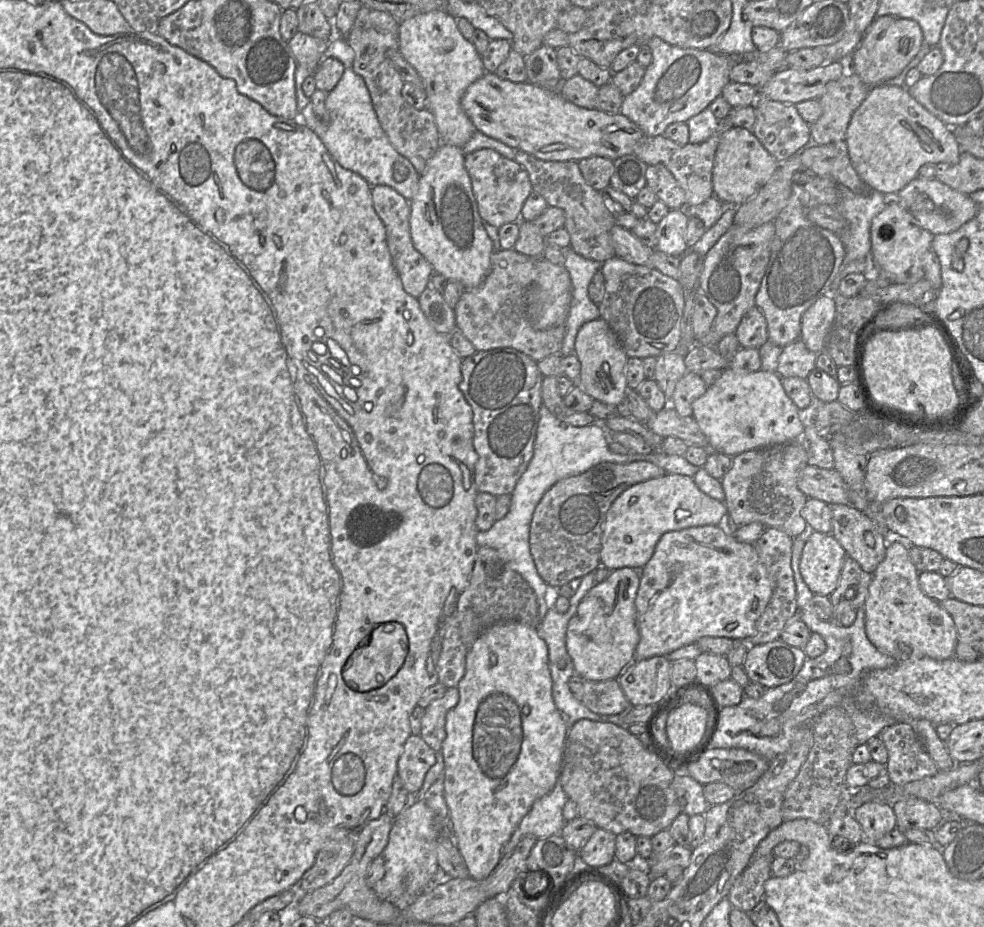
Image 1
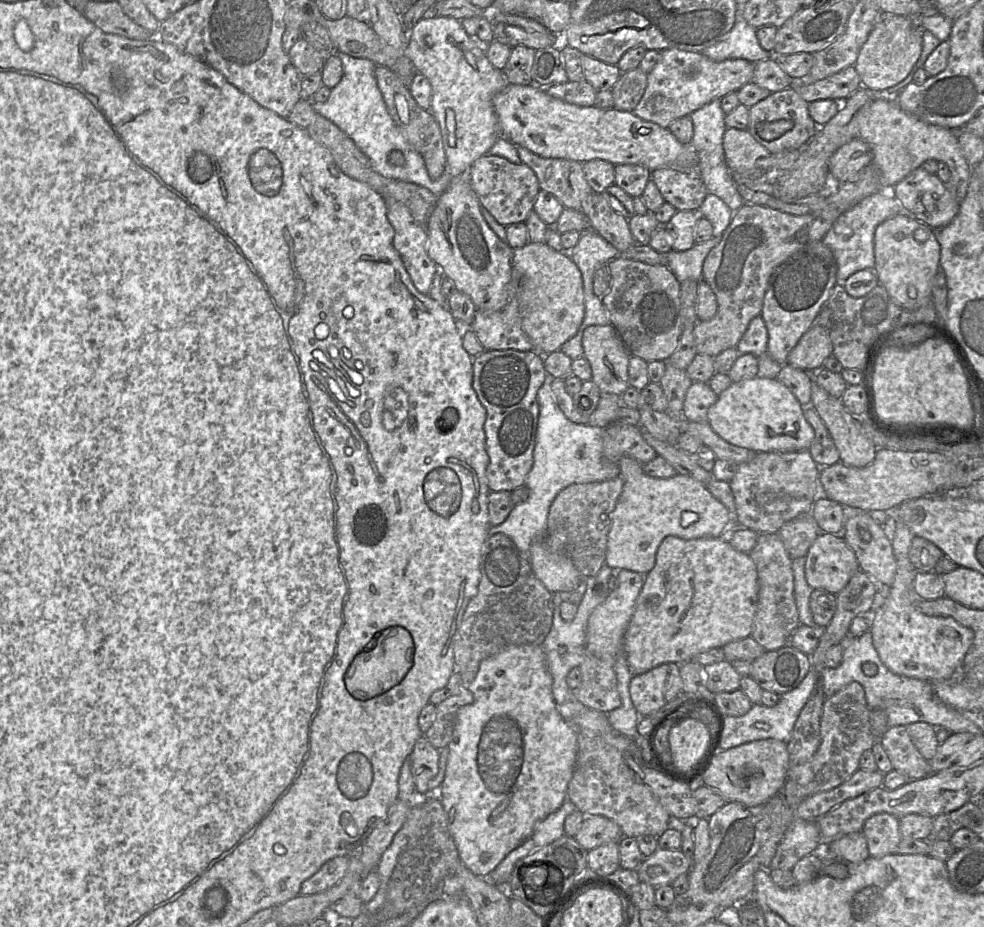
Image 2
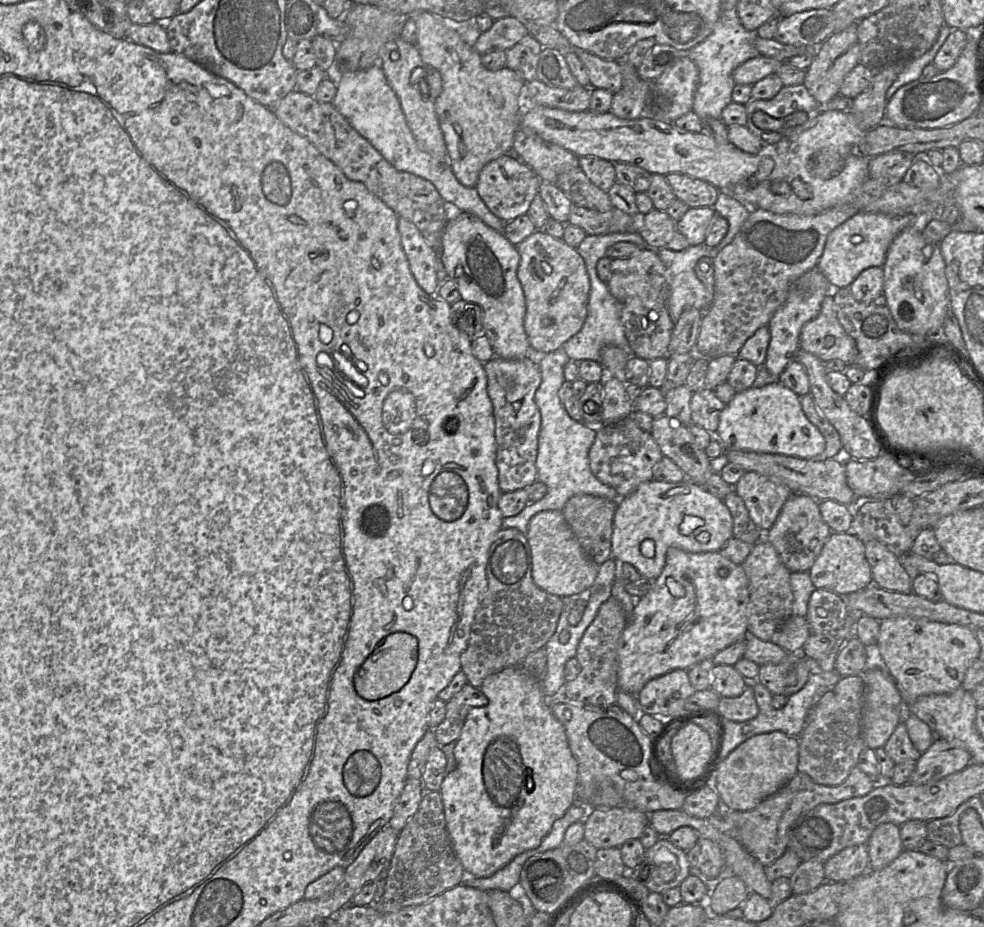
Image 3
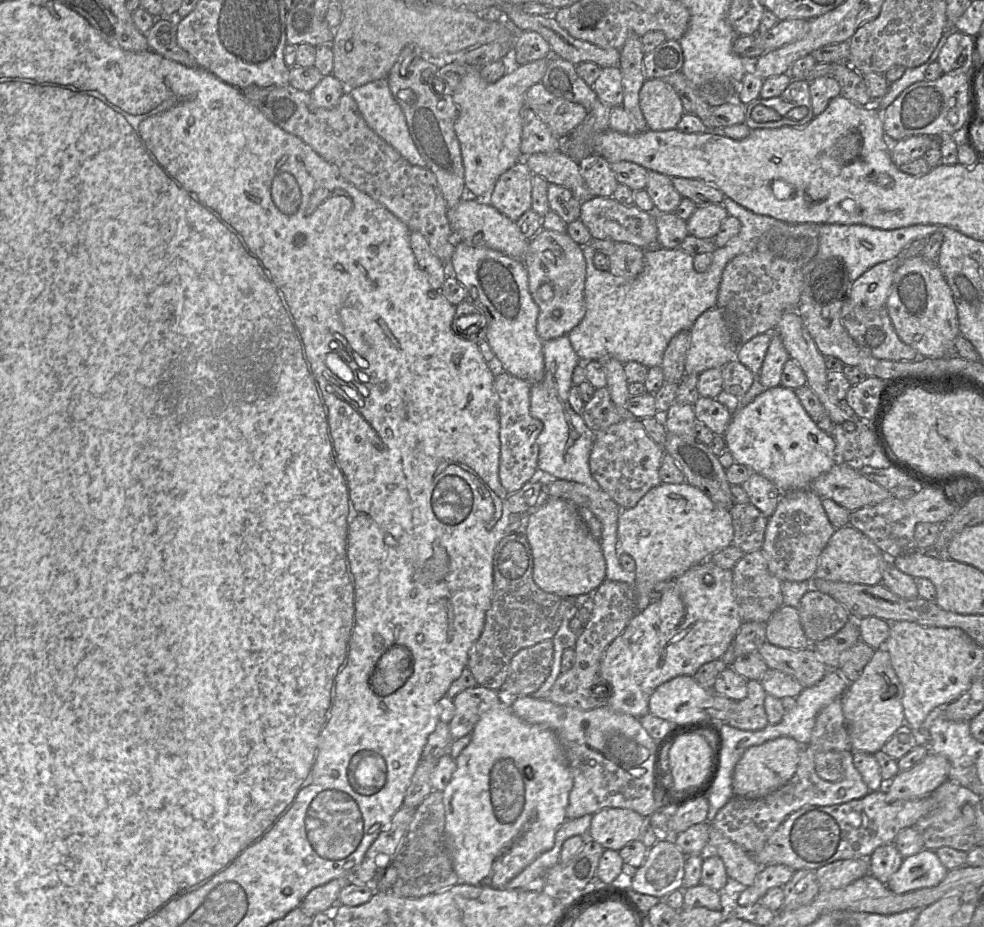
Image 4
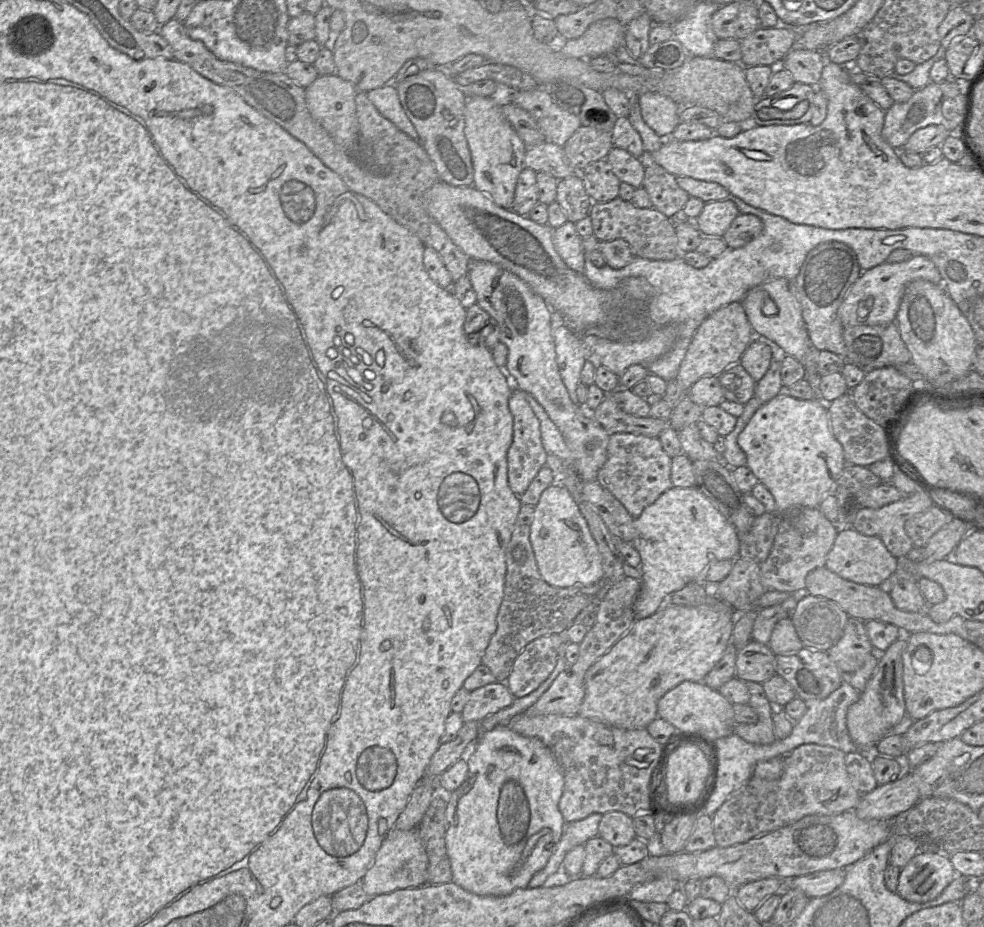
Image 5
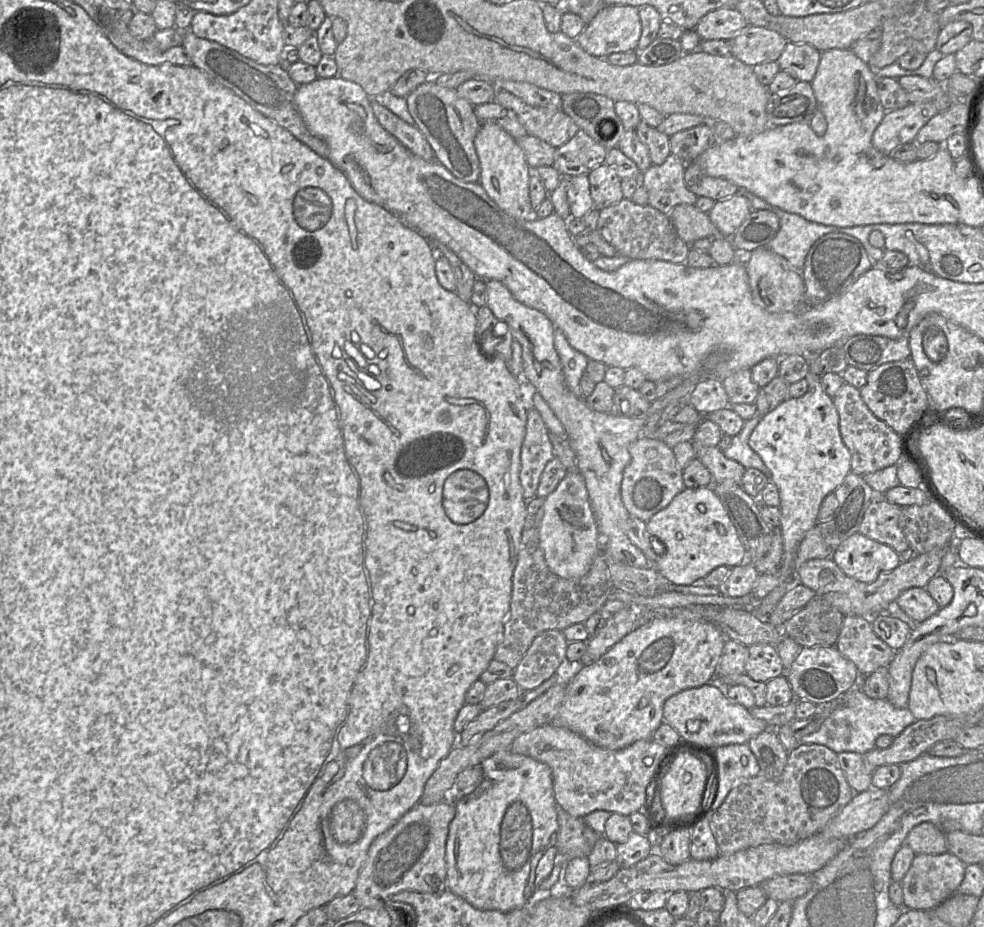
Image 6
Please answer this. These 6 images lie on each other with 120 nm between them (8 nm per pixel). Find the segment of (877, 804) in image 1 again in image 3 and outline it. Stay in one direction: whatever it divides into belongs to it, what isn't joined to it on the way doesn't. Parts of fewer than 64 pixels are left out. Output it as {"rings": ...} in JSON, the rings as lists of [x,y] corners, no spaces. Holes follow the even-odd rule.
{"rings":[[[893,823],[878,825],[868,842],[869,869],[878,871],[888,866],[904,850],[900,828]]]}

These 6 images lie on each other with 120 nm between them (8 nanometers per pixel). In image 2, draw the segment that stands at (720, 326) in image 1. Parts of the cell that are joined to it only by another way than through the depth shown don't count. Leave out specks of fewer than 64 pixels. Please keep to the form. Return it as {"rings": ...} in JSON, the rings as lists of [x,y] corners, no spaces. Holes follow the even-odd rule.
{"rings":[[[866,165],[854,180],[833,183],[826,191],[822,207],[804,215],[793,215],[769,207],[745,203],[734,212],[729,226],[719,243],[708,253],[703,263],[703,278],[709,284],[717,298],[718,308],[714,317],[707,321],[697,321],[693,335],[698,353],[716,357],[722,351],[736,348],[747,330],[750,321],[761,315],[763,299],[768,281],[774,269],[808,243],[821,241],[838,217],[864,198],[880,192],[881,173],[876,165]]]}

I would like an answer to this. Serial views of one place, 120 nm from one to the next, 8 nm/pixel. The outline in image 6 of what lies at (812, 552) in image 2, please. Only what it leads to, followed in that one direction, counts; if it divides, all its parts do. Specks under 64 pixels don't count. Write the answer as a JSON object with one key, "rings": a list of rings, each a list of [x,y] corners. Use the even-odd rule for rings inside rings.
{"rings":[[[859,532],[844,540],[831,558],[847,576],[864,583],[874,582],[881,573],[901,563],[899,553],[892,547]]]}

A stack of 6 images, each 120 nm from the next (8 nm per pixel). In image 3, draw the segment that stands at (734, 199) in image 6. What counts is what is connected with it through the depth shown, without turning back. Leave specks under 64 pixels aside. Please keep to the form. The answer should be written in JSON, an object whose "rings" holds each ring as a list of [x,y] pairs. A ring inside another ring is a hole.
{"rings":[[[694,207],[676,221],[676,230],[682,233],[690,246],[704,244],[708,227],[716,212],[713,207]]]}

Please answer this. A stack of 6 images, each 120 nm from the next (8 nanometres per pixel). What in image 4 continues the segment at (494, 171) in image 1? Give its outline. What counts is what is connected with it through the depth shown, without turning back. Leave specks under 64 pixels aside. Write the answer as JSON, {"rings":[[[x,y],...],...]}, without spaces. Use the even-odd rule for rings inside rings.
{"rings":[[[521,159],[499,176],[486,201],[516,222],[524,212],[531,209],[532,180],[533,173]]]}

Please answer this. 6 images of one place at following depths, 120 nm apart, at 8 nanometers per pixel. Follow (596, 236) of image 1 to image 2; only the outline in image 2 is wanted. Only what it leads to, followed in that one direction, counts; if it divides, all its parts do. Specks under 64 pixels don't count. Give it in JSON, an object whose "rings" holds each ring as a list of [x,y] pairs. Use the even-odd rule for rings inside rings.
{"rings":[[[516,145],[521,162],[535,173],[540,190],[556,197],[564,208],[583,212],[583,201],[593,192],[582,169],[582,163],[562,158],[543,158]]]}

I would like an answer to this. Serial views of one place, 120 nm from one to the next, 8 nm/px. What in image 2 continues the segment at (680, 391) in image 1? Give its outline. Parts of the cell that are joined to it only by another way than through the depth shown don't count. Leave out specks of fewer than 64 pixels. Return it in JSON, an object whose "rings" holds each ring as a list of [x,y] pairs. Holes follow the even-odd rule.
{"rings":[[[693,382],[685,396],[683,418],[689,422],[708,423],[708,411],[717,398],[708,383]]]}

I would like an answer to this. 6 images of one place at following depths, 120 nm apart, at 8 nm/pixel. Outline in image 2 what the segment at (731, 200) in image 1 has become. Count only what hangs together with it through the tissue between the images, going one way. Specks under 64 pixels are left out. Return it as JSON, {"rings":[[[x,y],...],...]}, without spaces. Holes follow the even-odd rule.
{"rings":[[[727,128],[723,139],[725,162],[736,182],[737,176],[746,175],[760,158],[771,153],[745,129]]]}

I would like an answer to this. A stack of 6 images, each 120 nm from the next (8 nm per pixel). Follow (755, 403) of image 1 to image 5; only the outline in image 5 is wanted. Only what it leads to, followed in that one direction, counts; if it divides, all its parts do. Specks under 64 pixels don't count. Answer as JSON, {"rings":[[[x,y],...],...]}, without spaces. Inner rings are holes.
{"rings":[[[783,391],[761,405],[738,435],[737,443],[747,458],[746,466],[774,496],[776,513],[789,513],[801,508],[819,508],[823,498],[832,493],[846,466],[842,445],[834,437],[827,404],[819,397],[800,400]]]}

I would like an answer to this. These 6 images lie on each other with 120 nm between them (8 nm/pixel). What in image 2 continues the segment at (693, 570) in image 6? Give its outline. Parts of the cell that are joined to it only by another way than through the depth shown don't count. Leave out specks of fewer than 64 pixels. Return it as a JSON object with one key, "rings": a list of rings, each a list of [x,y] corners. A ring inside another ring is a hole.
{"rings":[[[623,456],[619,462],[623,490],[612,512],[608,533],[605,563],[612,569],[628,569],[646,575],[655,565],[656,553],[662,540],[676,536],[685,540],[724,537],[732,525],[728,509],[716,499],[706,485],[685,475],[676,474],[671,478],[653,478],[646,475],[642,465],[634,458]]]}

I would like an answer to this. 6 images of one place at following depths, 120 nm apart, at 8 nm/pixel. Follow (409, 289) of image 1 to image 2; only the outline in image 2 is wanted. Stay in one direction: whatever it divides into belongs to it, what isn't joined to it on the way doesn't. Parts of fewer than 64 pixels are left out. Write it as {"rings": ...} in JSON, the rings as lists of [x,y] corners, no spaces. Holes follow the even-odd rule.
{"rings":[[[386,199],[387,219],[394,229],[393,247],[399,253],[403,265],[410,276],[415,288],[424,295],[428,295],[434,275],[438,272],[436,263],[427,253],[427,232],[412,216],[410,210],[401,202]]]}

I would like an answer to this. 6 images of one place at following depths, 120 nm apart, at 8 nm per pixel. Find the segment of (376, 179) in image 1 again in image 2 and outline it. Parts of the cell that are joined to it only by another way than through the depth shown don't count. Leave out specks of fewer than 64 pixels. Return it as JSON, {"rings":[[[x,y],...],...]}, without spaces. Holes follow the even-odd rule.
{"rings":[[[335,51],[335,54],[342,62],[342,79],[331,89],[326,102],[315,102],[311,99],[314,110],[347,134],[369,158],[373,169],[380,175],[422,186],[439,197],[449,187],[453,174],[447,168],[446,162],[446,170],[439,178],[430,177],[422,155],[406,141],[387,111],[375,77],[377,65],[369,59],[353,57],[340,51]],[[393,150],[403,153],[405,162],[402,166],[388,163],[389,153]]]}

